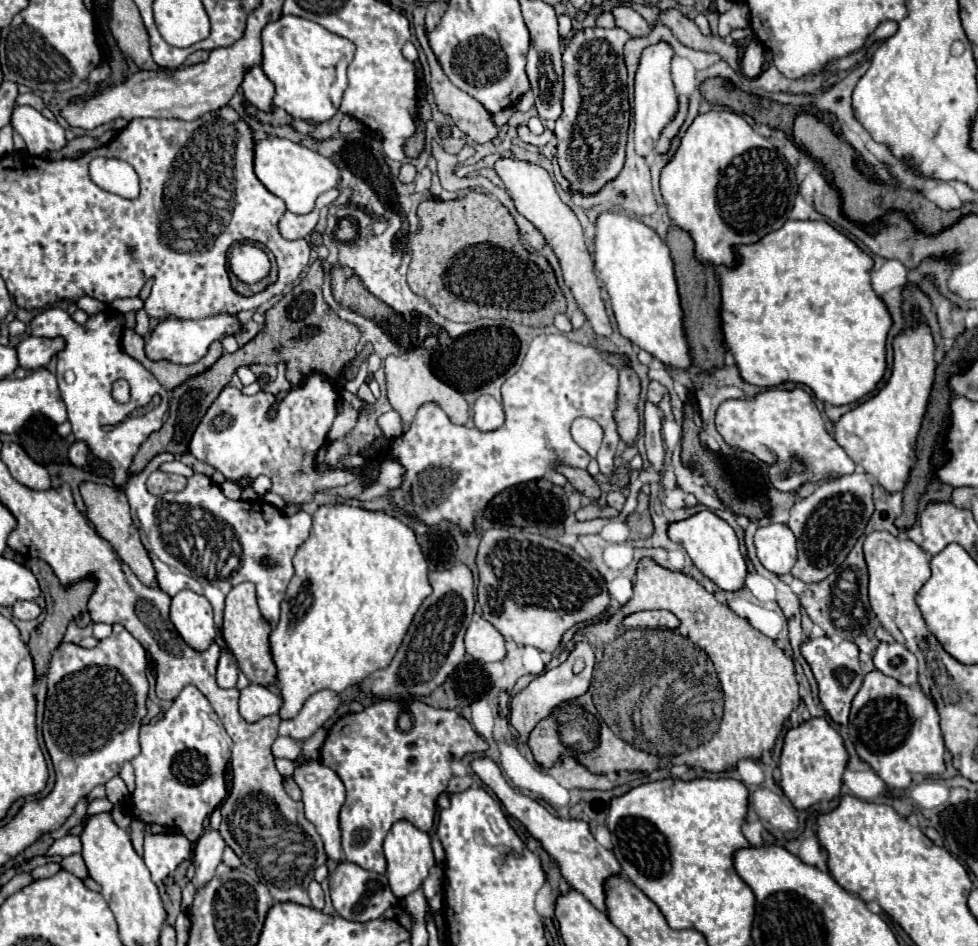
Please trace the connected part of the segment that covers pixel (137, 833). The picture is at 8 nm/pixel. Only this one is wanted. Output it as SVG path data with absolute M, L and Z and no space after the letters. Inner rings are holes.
M132 820L132 824L130 824L130 838L132 838L134 850L138 852L140 857L143 857L144 822L142 820Z

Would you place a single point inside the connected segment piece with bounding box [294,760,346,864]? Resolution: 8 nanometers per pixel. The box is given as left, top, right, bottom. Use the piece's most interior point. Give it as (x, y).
(323, 795)

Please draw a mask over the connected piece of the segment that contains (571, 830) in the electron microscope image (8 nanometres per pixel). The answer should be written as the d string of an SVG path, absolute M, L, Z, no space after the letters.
M486 756L484 758L474 758L470 762L470 766L478 774L478 778L498 796L498 800L502 802L506 812L512 818L520 820L528 828L528 832L536 840L540 840L542 848L560 864L560 870L562 870L562 876L566 878L566 882L574 890L582 892L600 912L606 912L606 882L612 876L622 876L622 868L620 868L616 856L594 840L594 836L590 832L590 824L584 822L584 820L562 820L558 816L552 816L538 800L514 790L506 782L500 766L492 758L486 758Z

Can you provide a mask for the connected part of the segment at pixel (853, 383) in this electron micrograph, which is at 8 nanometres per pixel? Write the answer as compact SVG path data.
M788 220L780 230L764 236L764 240L750 244L750 246L738 246L736 252L740 256L740 264L736 264L736 268L722 268L720 292L722 292L724 340L728 340L730 354L736 358L742 378L760 388L774 388L784 382L804 384L814 392L814 396L818 400L822 400L824 404L832 404L832 406L852 404L852 402L864 398L866 394L874 392L874 388L878 386L878 382L884 378L884 372L886 372L886 336L892 326L892 316L890 316L884 300L872 290L872 284L870 284L870 272L872 272L874 260L864 250L860 250L850 238L846 238L836 228L832 228L826 220L806 220L806 222Z

